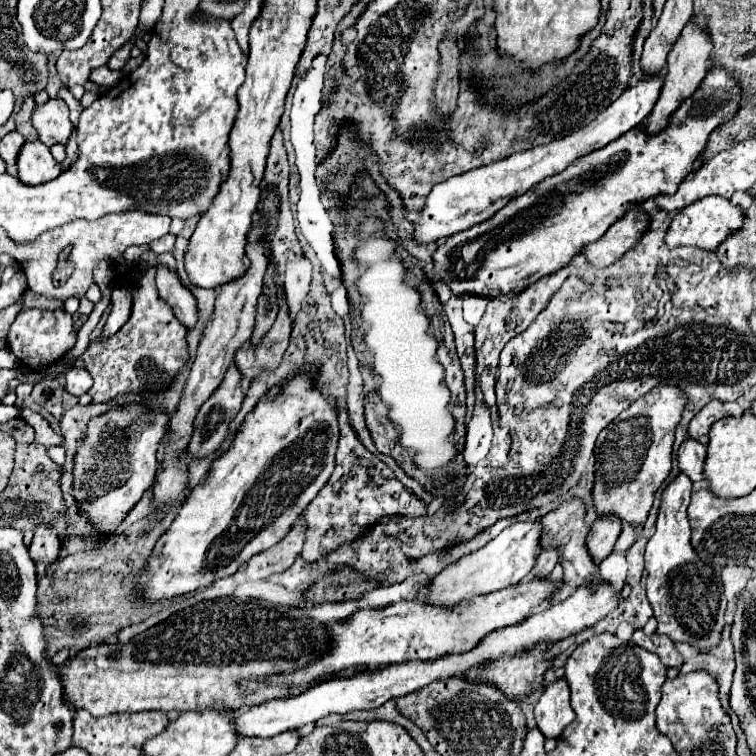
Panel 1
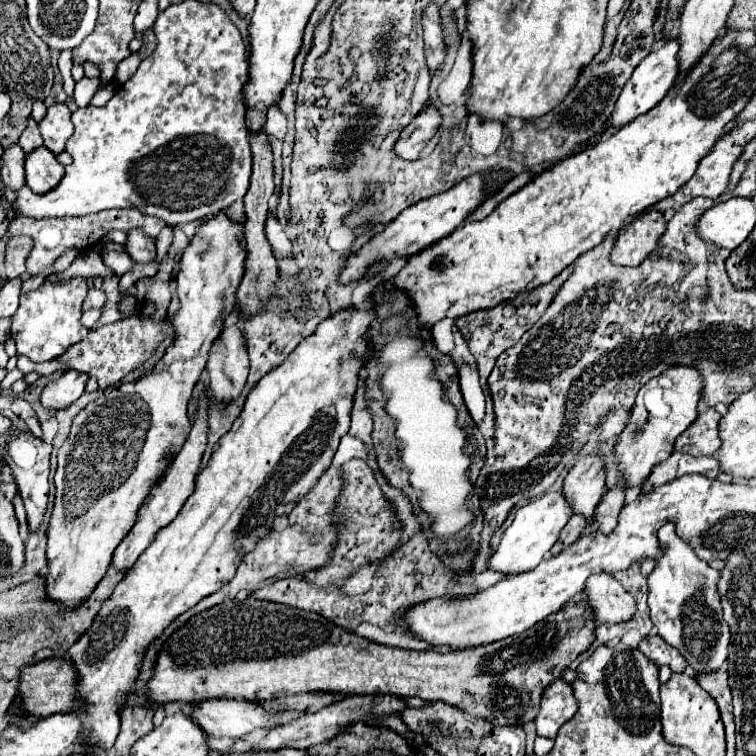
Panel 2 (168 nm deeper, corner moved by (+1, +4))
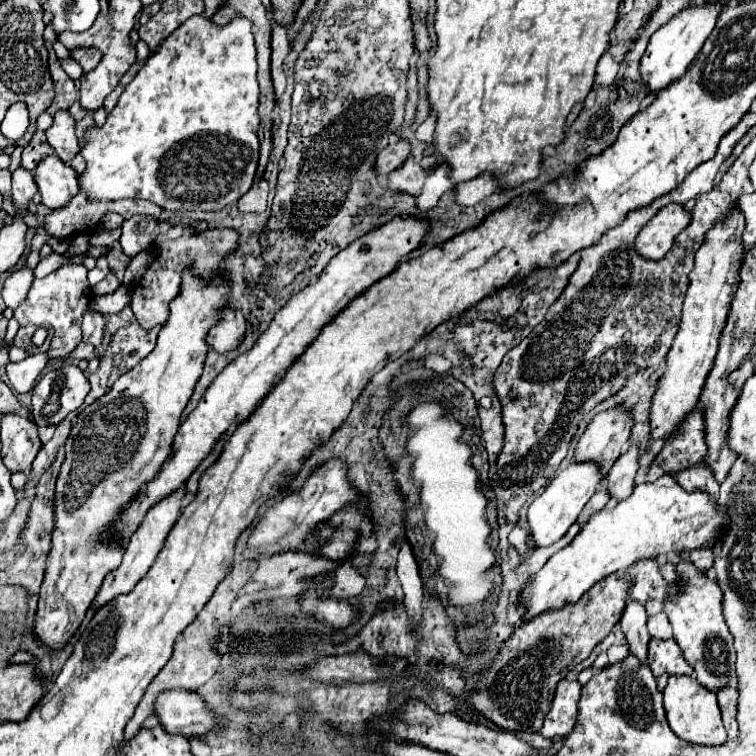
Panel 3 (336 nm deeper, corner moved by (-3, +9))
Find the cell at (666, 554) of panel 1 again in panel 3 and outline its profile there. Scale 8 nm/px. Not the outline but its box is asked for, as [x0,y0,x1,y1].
[665,561,737,691]

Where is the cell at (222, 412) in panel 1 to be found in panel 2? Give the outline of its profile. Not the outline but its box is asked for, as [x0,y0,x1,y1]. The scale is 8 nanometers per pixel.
[207,326,249,404]

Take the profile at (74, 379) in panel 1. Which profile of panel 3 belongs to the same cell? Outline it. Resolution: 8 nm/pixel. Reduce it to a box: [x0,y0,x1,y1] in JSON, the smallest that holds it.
[31,361,89,427]

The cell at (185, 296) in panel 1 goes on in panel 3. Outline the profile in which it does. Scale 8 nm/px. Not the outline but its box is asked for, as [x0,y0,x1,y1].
[119,215,159,257]

